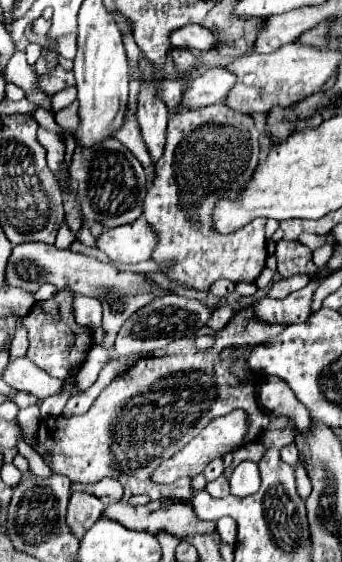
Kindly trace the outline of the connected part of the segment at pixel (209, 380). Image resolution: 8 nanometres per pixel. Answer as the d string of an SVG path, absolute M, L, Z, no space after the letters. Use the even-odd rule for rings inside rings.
M171 342L167 348L167 354L161 358L147 358L143 362L135 364L135 370L131 374L123 374L123 378L115 378L93 402L89 412L81 416L55 416L41 420L37 436L31 440L31 446L39 454L49 456L49 466L57 474L65 474L73 482L97 482L101 478L117 478L123 484L123 500L127 500L133 494L145 494L151 501L165 497L188 500L192 494L191 478L183 477L171 484L158 484L151 480L151 474L157 470L157 466L163 460L169 460L175 452L179 452L197 432L201 432L213 418L223 416L235 408L247 410L251 414L251 430L249 430L249 442L257 440L261 432L269 424L269 412L263 410L263 406L257 402L257 380L259 374L253 372L249 366L245 368L247 380L241 382L229 366L223 366L219 362L219 350L199 350L195 352L189 346L181 346L177 342Z

